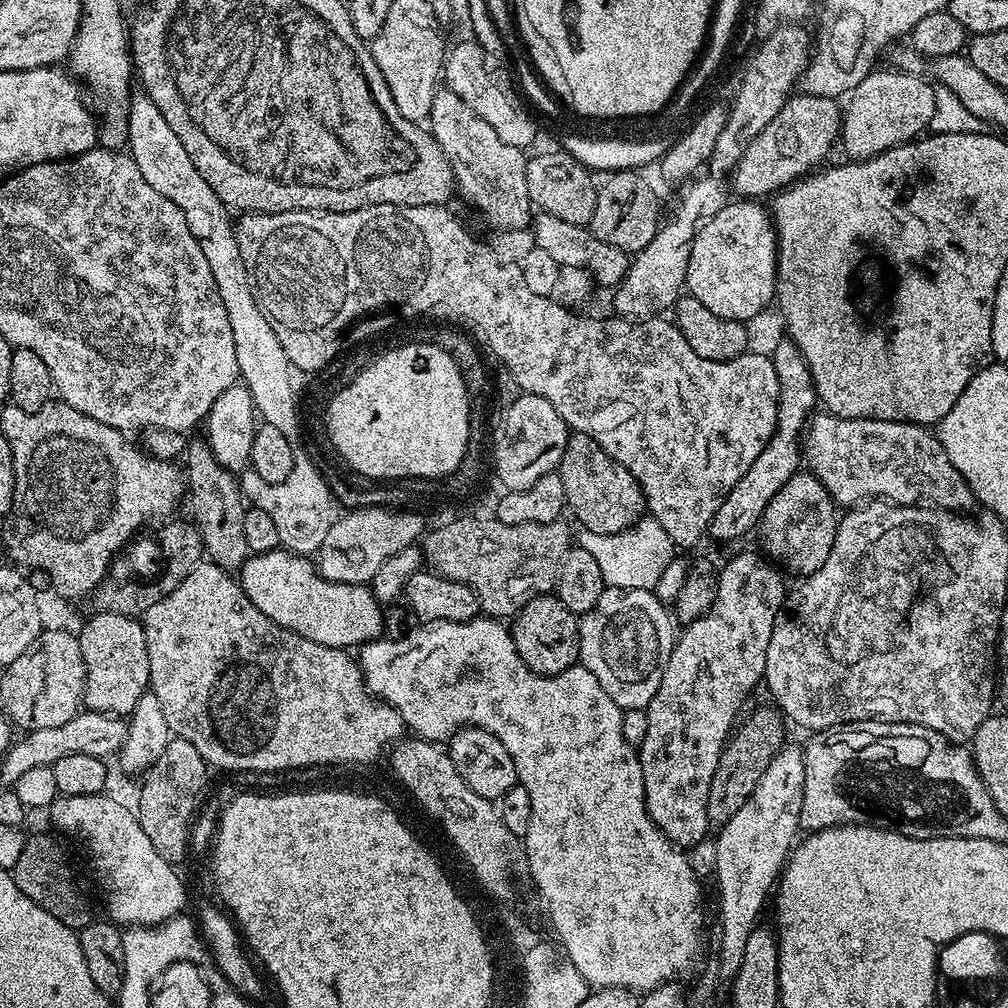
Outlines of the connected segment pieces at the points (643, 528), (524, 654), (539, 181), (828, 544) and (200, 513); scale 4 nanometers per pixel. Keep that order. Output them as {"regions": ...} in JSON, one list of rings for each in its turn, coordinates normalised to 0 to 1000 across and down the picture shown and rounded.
{"regions":[[[[636,514],[621,527],[604,532],[576,527],[573,540],[583,546],[593,558],[599,578],[604,583],[650,584],[661,562],[665,562],[665,558],[673,552],[673,542],[665,534],[665,530],[661,530],[653,517],[646,514]]],[[[551,589],[535,591],[510,612],[506,619],[508,636],[522,661],[535,671],[553,671],[558,665],[572,662],[575,654],[575,617]]],[[[559,149],[536,151],[523,160],[521,169],[525,196],[536,210],[550,212],[550,216],[558,216],[558,220],[586,223],[593,183],[587,180],[588,172],[566,153]]],[[[795,466],[768,490],[757,507],[750,528],[754,530],[755,545],[763,555],[791,571],[799,571],[810,568],[818,560],[826,545],[832,513],[831,502],[818,480],[804,466]]],[[[198,435],[186,441],[181,458],[185,465],[185,488],[188,493],[190,491],[189,515],[198,525],[198,539],[205,555],[223,565],[237,564],[247,551],[240,522],[244,497],[239,492],[237,475],[213,456],[208,441]]]]}

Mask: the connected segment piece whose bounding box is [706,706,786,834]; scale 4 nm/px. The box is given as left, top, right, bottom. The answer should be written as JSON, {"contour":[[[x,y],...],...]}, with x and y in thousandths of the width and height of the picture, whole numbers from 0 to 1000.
{"contour":[[[750,702],[742,711],[737,711],[736,717],[723,729],[718,746],[715,748],[712,761],[704,776],[703,791],[700,794],[700,812],[703,826],[709,827],[719,821],[720,815],[740,800],[740,792],[748,788],[748,780],[752,780],[752,772],[760,768],[760,760],[779,741],[778,718],[779,711],[773,702]]]}

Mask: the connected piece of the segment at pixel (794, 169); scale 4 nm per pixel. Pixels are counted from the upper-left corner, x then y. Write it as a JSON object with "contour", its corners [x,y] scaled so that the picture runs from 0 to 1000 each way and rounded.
{"contour":[[[787,94],[776,109],[772,109],[768,121],[738,146],[724,175],[725,189],[734,196],[758,196],[754,194],[780,187],[818,162],[816,159],[834,131],[835,107],[826,96]]]}

